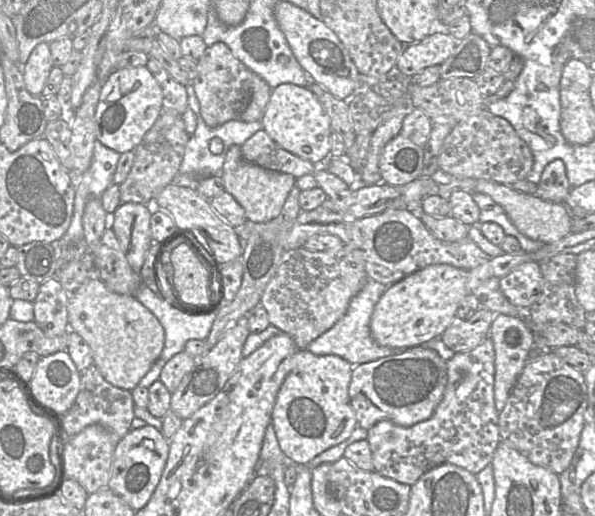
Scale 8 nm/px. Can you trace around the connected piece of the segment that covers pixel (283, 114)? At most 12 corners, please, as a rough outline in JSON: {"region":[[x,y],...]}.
{"region":[[308,87],[273,88],[261,122],[315,165],[331,157],[330,118]]}

